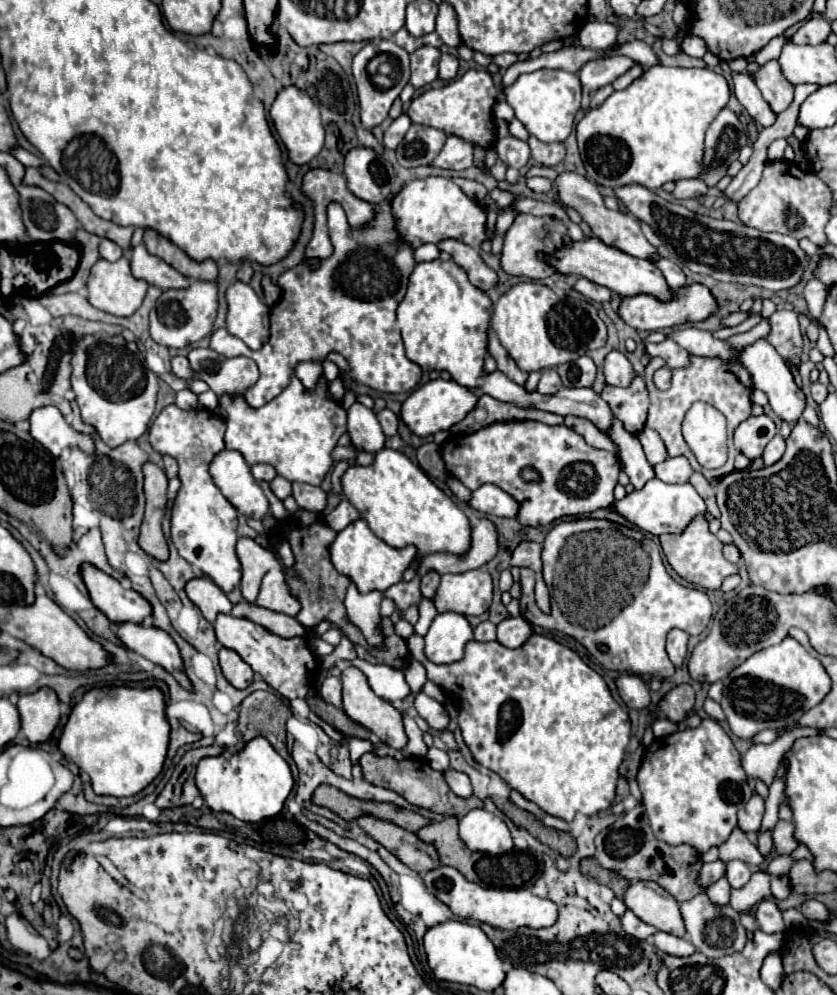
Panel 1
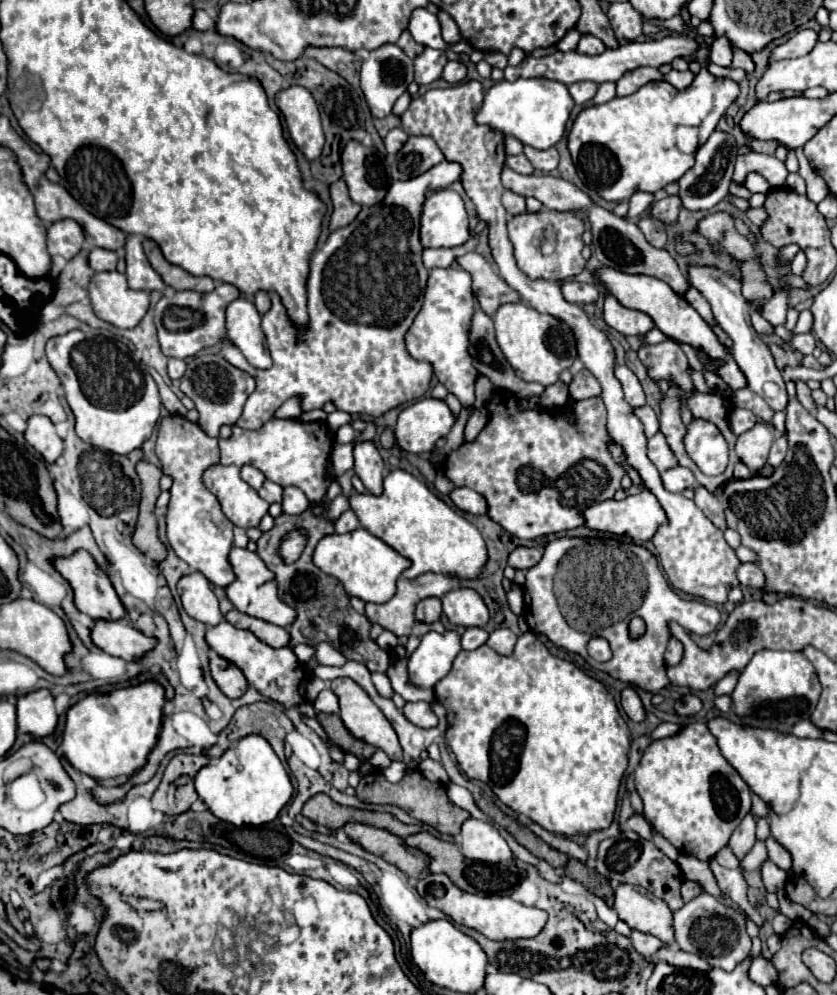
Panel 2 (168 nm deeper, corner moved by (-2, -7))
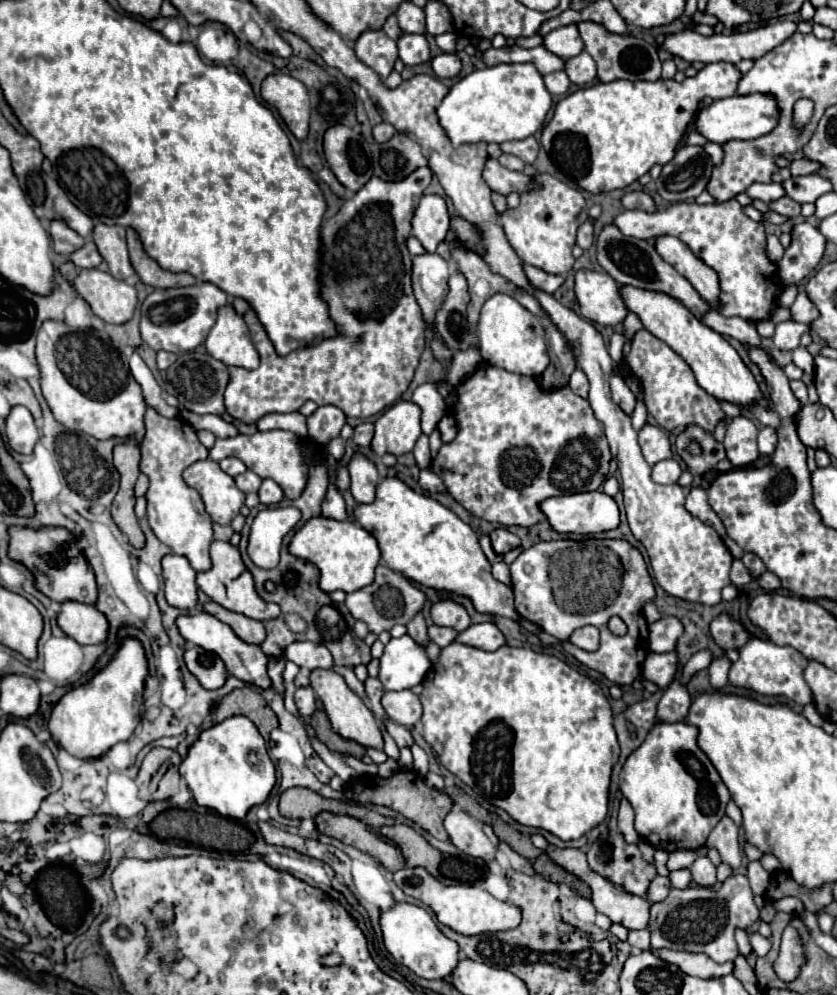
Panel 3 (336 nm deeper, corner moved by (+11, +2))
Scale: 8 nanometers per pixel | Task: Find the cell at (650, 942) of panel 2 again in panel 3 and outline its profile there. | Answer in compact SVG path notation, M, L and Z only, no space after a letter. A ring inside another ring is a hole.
M642 929L642 931L630 931L628 935L628 943L636 949L650 949L650 931Z

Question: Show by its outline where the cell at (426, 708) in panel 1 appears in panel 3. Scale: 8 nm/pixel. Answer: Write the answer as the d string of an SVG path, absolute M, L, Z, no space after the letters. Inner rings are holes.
M410 689L386 691L382 697L382 707L392 721L406 727L414 727L422 717L420 699Z

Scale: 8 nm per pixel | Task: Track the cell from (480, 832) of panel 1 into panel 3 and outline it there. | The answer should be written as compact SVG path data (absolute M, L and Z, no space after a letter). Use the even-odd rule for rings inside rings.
M458 809L450 811L444 819L444 827L448 831L450 841L462 853L466 853L470 857L480 857L480 859L486 859L486 861L494 859L496 847L486 837L480 823L472 815L468 815L466 811L458 811Z

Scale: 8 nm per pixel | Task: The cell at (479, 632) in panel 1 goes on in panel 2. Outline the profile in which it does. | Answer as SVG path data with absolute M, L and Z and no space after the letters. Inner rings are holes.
M467 628L461 634L461 648L463 650L475 650L481 644L485 644L487 638L489 638L489 634L483 628Z

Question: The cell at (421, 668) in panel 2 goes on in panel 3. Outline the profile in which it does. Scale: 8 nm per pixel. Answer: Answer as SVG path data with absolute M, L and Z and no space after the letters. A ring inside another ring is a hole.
M410 635L400 639L390 639L380 657L380 675L386 691L412 689L422 683L426 671L432 667L432 661L426 653L426 647L414 641Z

